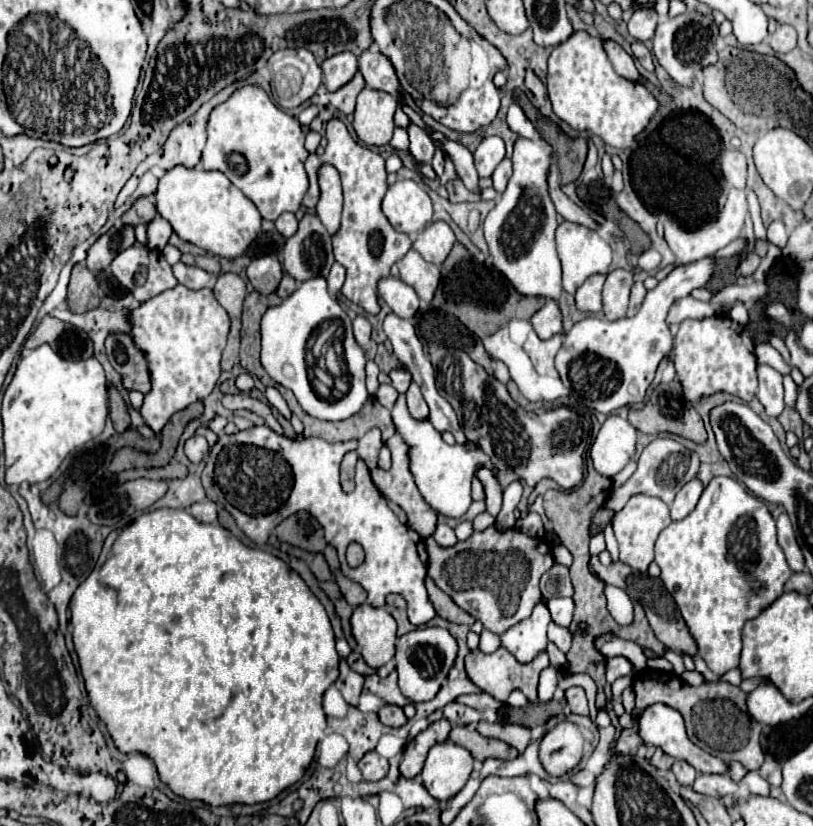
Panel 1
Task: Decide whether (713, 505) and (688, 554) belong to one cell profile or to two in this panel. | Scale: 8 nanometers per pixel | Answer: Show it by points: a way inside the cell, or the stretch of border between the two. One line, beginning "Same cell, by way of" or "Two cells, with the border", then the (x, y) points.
Same cell, by way of (700, 553)

